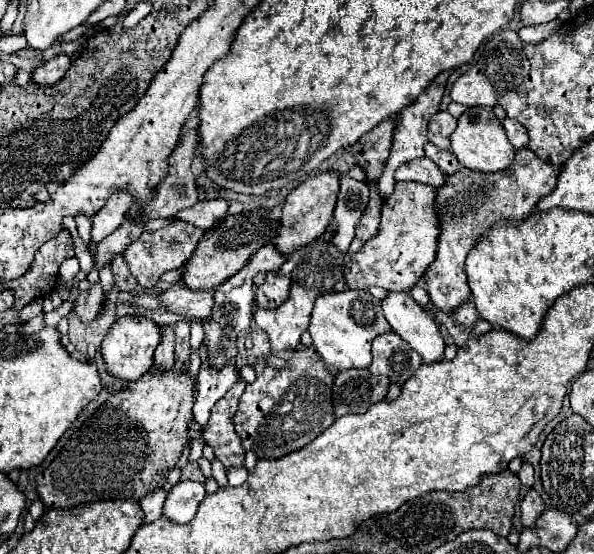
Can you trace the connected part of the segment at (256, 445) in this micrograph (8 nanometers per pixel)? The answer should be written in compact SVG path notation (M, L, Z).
M301 343L283 369L271 367L267 359L259 355L253 369L257 379L245 387L233 419L245 451L253 451L259 459L279 459L305 447L335 421L331 399L335 375L313 347L305 347Z

